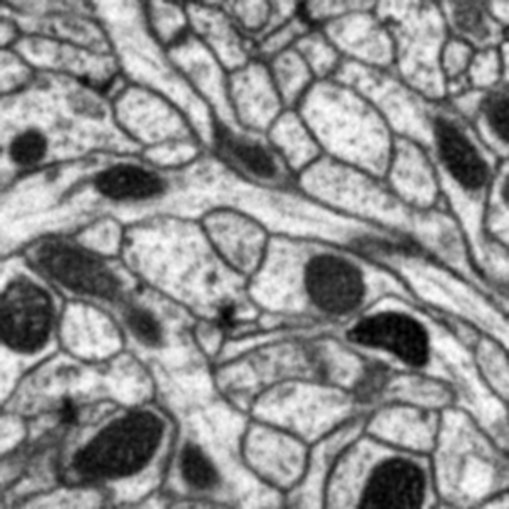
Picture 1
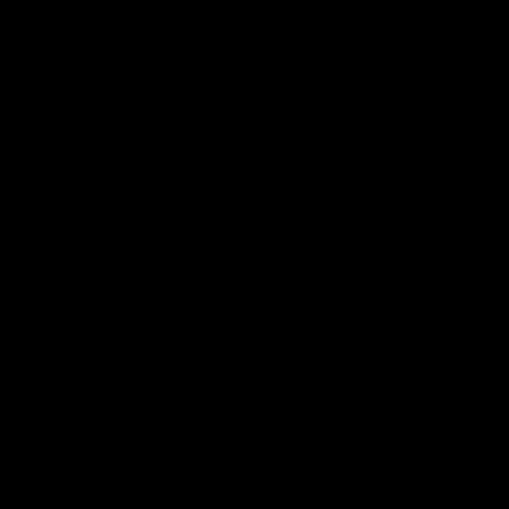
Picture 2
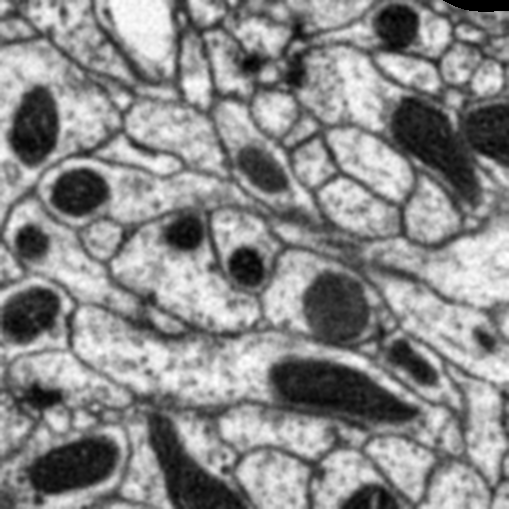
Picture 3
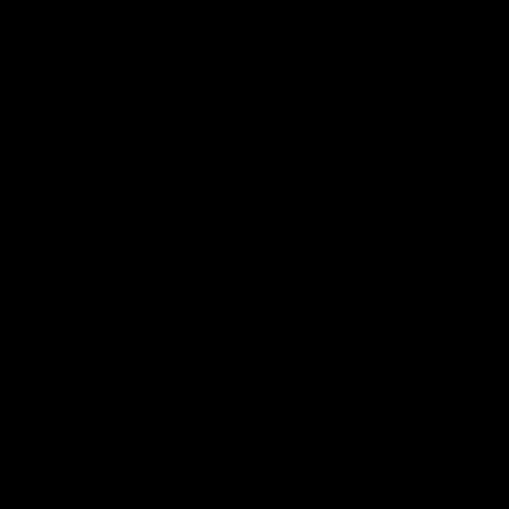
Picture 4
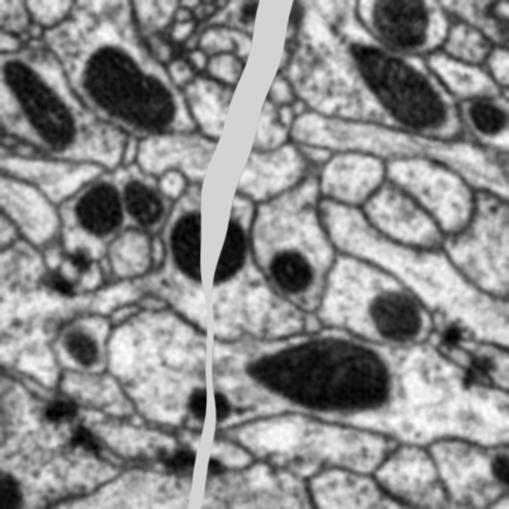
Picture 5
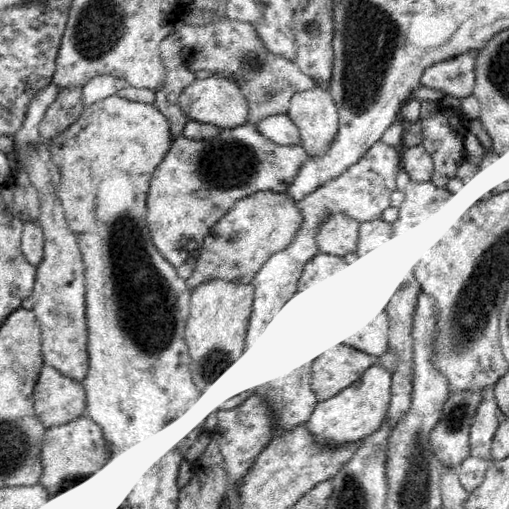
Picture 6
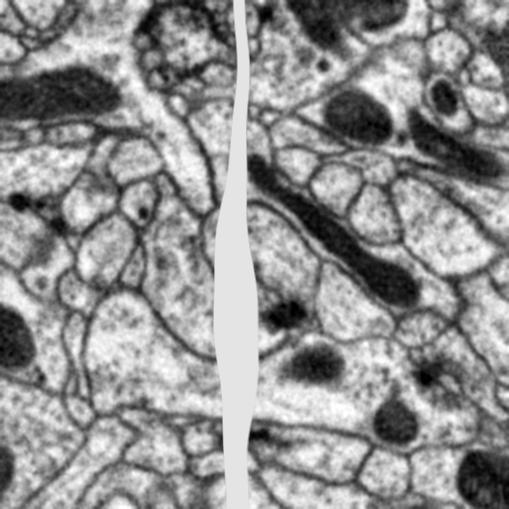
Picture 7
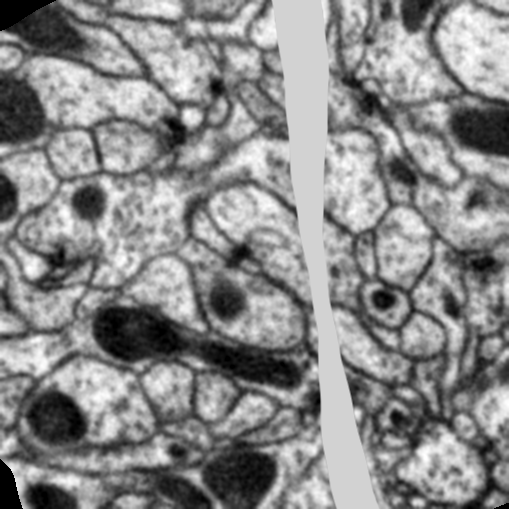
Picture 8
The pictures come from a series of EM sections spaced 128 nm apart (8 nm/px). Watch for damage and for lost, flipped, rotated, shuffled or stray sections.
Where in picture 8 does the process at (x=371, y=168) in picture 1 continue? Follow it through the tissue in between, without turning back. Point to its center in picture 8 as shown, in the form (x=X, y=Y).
(x=82, y=402)

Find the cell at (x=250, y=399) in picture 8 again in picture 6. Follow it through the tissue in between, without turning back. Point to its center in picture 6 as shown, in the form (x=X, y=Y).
(x=336, y=237)

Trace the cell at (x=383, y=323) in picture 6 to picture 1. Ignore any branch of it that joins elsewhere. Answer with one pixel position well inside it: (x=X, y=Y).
(x=291, y=138)

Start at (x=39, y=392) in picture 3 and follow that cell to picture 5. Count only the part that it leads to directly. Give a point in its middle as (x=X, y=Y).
(x=102, y=392)

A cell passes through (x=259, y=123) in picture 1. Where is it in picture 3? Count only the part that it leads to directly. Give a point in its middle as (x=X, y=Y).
(x=277, y=111)

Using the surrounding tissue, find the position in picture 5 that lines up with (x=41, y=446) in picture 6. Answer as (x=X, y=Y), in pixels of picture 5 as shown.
(x=452, y=497)

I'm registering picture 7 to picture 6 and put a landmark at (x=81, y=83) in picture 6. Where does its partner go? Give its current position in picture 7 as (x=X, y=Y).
(x=55, y=373)

